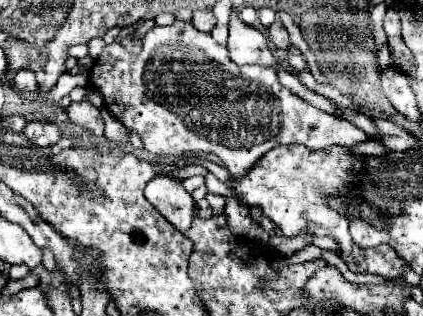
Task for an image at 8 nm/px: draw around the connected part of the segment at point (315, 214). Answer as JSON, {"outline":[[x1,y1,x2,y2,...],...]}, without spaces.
{"outline":[[287,144,267,152,263,160,259,160,259,164,247,172,247,176,233,178,229,188,249,208,261,208,263,214,269,216,285,236,299,236,303,232,313,236,331,236,339,244,343,258,353,272,395,278,403,272,403,260,397,256,397,252,391,246,377,246,369,250,355,246,349,236,347,218,327,206,329,196,347,196,351,192,357,174,363,168,359,158,359,154,349,152,343,146,311,152,301,144]]}

